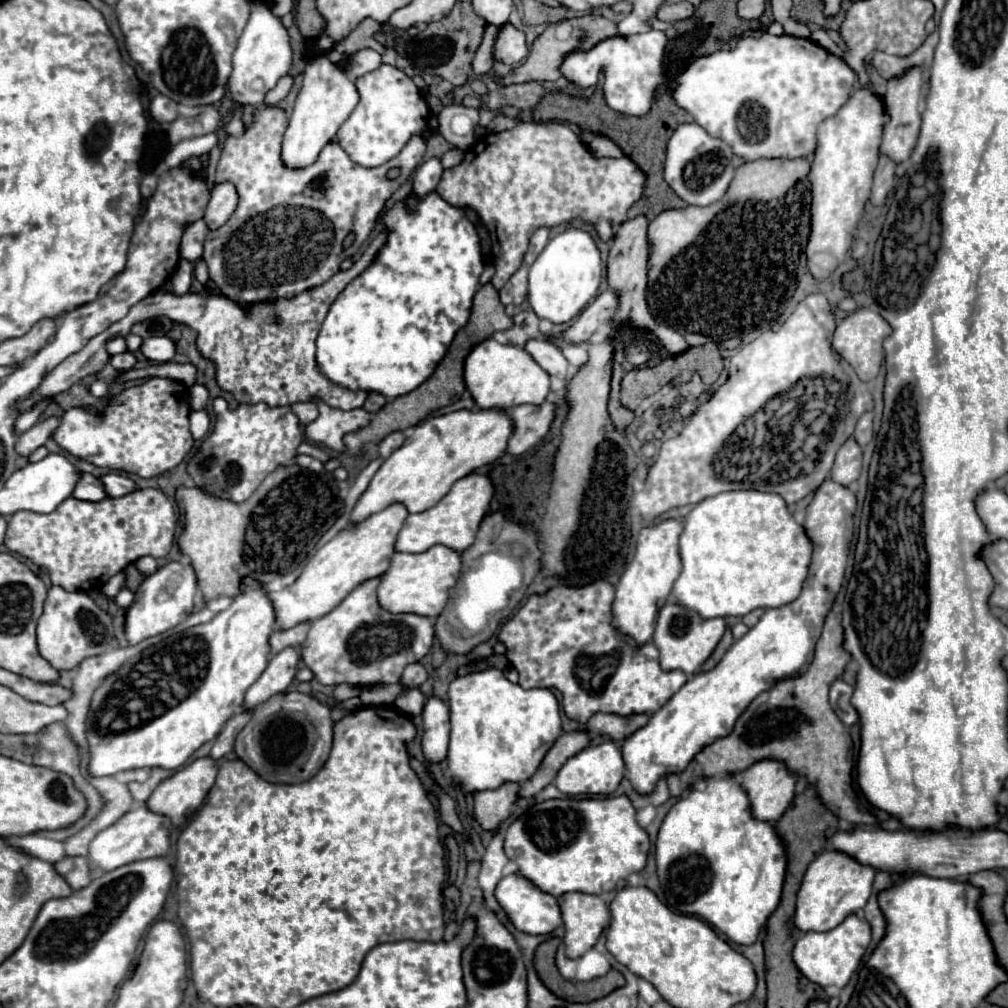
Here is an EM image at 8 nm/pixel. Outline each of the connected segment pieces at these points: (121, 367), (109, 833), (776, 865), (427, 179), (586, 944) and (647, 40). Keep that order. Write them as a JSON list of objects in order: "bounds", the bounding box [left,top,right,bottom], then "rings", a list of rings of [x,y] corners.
[{"bounds":[111,352,137,372],"rings":[[[123,352],[123,354],[111,356],[111,366],[113,366],[115,370],[119,370],[119,372],[127,372],[127,370],[131,370],[135,364],[137,364],[137,358],[135,358],[135,354],[131,354],[131,352]]]},{"bounds":[89,806,169,870],"rings":[[[143,806],[133,812],[121,816],[113,826],[99,832],[89,844],[89,866],[91,870],[115,870],[119,866],[131,864],[135,860],[165,856],[169,850],[169,834],[167,834],[167,818],[155,818],[155,814],[147,814]]]},{"bounds":[655,776,787,944],"rings":[[[725,776],[721,780],[717,778],[709,778],[705,782],[705,790],[691,790],[689,794],[685,794],[665,816],[661,828],[659,828],[659,836],[655,842],[655,860],[657,860],[657,876],[663,888],[663,894],[667,898],[667,906],[679,914],[691,914],[691,916],[699,916],[705,922],[709,922],[711,926],[715,926],[721,934],[725,934],[731,942],[737,944],[753,944],[761,932],[761,928],[765,926],[767,918],[771,916],[771,912],[777,908],[779,898],[781,898],[781,888],[783,888],[783,878],[785,878],[785,866],[787,866],[787,858],[785,858],[785,844],[781,842],[781,838],[775,834],[773,826],[763,826],[763,822],[755,822],[755,818],[751,818],[751,814],[747,814],[747,794],[743,794],[743,790],[739,790],[739,780],[733,776]]]},{"bounds":[413,158,443,198],"rings":[[[439,158],[425,160],[415,170],[415,176],[413,176],[413,194],[419,196],[419,198],[423,198],[431,190],[435,190],[437,184],[439,184],[439,180],[441,180],[441,174],[443,174],[443,166],[441,166]]]},{"bounds":[557,892,607,958],"rings":[[[567,892],[557,898],[565,926],[565,956],[579,958],[591,950],[607,926],[607,906],[599,896]]]},{"bounds":[563,30,665,116],"rings":[[[651,30],[647,34],[635,36],[615,36],[599,42],[589,52],[575,52],[563,64],[563,76],[573,80],[581,88],[593,86],[599,80],[599,70],[605,70],[605,100],[607,104],[629,116],[643,116],[651,108],[651,94],[663,82],[663,74],[659,72],[659,64],[663,60],[665,34],[659,30]]]}]

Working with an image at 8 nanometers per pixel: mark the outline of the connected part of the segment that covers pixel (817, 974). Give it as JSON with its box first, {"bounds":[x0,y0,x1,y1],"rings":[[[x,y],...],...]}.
{"bounds":[793,914,871,988],"rings":[[[851,914],[837,928],[833,928],[829,932],[801,934],[793,946],[793,962],[807,980],[811,980],[819,986],[845,988],[847,982],[851,980],[853,972],[859,968],[869,942],[871,942],[871,926],[863,920],[859,920],[855,914]]]}

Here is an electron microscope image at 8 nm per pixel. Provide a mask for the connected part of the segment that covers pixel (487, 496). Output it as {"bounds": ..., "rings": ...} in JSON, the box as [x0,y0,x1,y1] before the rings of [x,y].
{"bounds":[395,474,493,554],"rings":[[[469,474],[461,478],[459,482],[451,486],[451,490],[443,496],[443,500],[437,502],[433,508],[407,516],[403,528],[397,534],[395,550],[421,554],[421,552],[427,552],[435,544],[443,544],[455,552],[463,552],[475,540],[475,532],[479,530],[479,524],[489,508],[491,496],[493,496],[493,484],[487,476]]]}

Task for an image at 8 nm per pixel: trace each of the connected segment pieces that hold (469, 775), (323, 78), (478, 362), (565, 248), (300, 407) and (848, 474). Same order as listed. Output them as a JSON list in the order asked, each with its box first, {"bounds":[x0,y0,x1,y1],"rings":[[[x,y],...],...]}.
[{"bounds":[447,668,561,794],"rings":[[[487,668],[481,672],[471,672],[465,676],[455,678],[449,684],[447,690],[447,704],[449,704],[449,712],[451,712],[451,742],[449,742],[449,754],[447,754],[447,764],[449,764],[449,772],[455,780],[455,784],[461,786],[463,792],[473,794],[475,790],[495,790],[495,786],[501,786],[503,782],[525,782],[527,778],[531,778],[531,774],[535,774],[539,762],[543,760],[543,754],[553,746],[553,742],[557,740],[559,732],[561,732],[561,714],[559,714],[559,702],[555,698],[555,694],[549,688],[531,688],[531,690],[523,690],[519,684],[513,684],[505,678],[505,674],[497,668]]]},{"bounds":[281,56,359,168],"rings":[[[325,56],[309,60],[303,76],[305,78],[299,88],[291,120],[283,136],[281,158],[291,168],[303,168],[315,162],[321,148],[333,140],[339,126],[349,118],[349,114],[359,102],[359,92],[353,78],[349,78],[349,74],[343,68],[329,62]]]},{"bounds":[465,338,549,410],"rings":[[[493,338],[477,344],[465,360],[465,384],[473,400],[483,408],[507,410],[519,404],[543,404],[549,396],[549,374],[527,354],[523,348],[513,344],[499,344]]]},{"bounds":[529,228,601,324],"rings":[[[567,228],[547,242],[529,268],[529,304],[539,318],[555,324],[571,322],[597,294],[601,280],[601,254],[589,232]]]},{"bounds":[291,402,319,424],"rings":[[[299,402],[299,404],[293,404],[291,410],[293,410],[293,414],[295,414],[297,418],[301,418],[303,424],[307,422],[307,420],[303,420],[303,418],[317,418],[317,416],[319,416],[319,410],[317,410],[317,406],[315,406],[313,402]]]},{"bounds":[831,438,861,486],"rings":[[[849,438],[837,452],[835,456],[835,464],[831,470],[831,480],[841,484],[841,486],[849,486],[851,482],[855,482],[861,474],[861,448],[855,442],[855,438]]]}]

